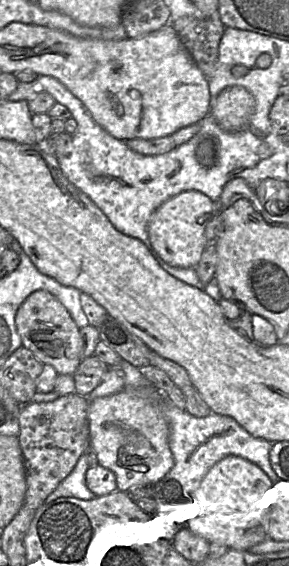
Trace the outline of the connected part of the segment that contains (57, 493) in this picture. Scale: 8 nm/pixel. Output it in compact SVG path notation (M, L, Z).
M85 453L79 458L73 471L48 496L45 503L60 504L66 502L68 497L85 501L95 497L86 485L86 472L89 469L87 456L88 454Z

